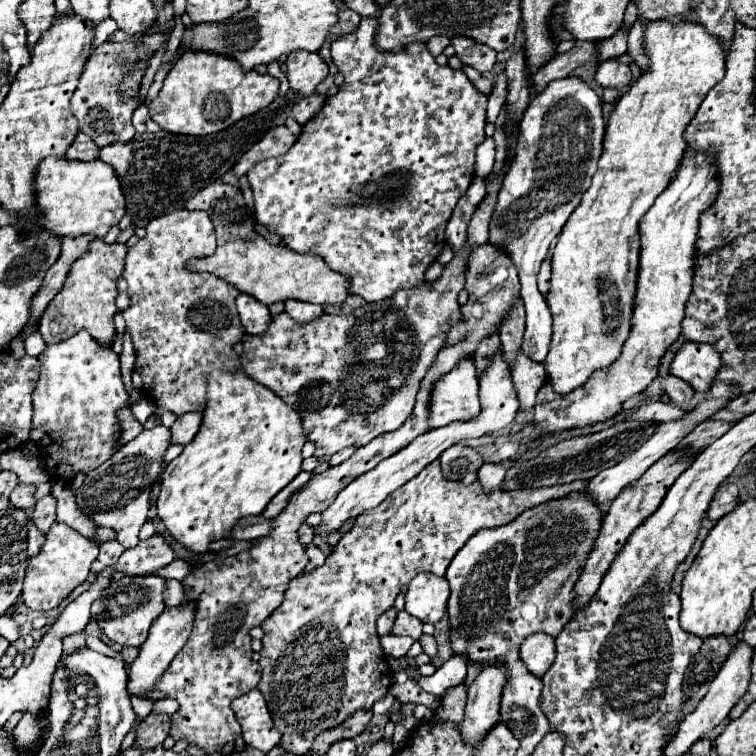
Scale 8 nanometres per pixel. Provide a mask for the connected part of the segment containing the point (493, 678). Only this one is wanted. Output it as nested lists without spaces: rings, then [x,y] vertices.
[[[490,664],[490,666],[484,666],[482,672],[478,674],[478,678],[468,686],[466,714],[460,724],[460,734],[464,738],[468,738],[468,744],[472,744],[472,746],[480,744],[480,740],[484,740],[482,736],[486,736],[496,724],[500,724],[498,710],[500,710],[500,694],[502,694],[504,684],[506,684],[506,668],[502,664]]]

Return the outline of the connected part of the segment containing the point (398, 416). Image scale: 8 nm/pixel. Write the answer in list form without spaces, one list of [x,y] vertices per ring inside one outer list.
[[[514,126],[512,130],[512,144],[508,148],[504,168],[486,182],[486,196],[468,224],[468,248],[464,248],[464,252],[460,254],[454,254],[452,262],[444,268],[442,276],[436,282],[424,282],[420,284],[420,288],[398,290],[392,298],[378,304],[366,304],[348,316],[324,314],[308,324],[298,324],[290,316],[286,316],[272,322],[268,332],[264,332],[262,336],[246,336],[242,354],[244,372],[276,392],[294,410],[302,410],[304,434],[310,442],[316,444],[314,456],[320,462],[330,460],[332,454],[346,446],[366,446],[376,436],[400,428],[400,424],[404,424],[404,420],[408,420],[408,416],[412,414],[416,392],[420,390],[420,380],[424,380],[428,368],[432,366],[432,360],[436,360],[436,352],[440,352],[440,348],[444,346],[448,328],[452,328],[452,324],[460,320],[458,294],[464,290],[468,252],[472,246],[488,244],[488,220],[492,220],[496,194],[500,192],[500,184],[516,154],[516,136],[518,126]]]

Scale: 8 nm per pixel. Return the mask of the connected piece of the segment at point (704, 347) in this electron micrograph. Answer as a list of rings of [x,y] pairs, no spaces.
[[[686,342],[670,364],[670,374],[686,380],[696,392],[704,394],[710,390],[722,360],[710,344]]]

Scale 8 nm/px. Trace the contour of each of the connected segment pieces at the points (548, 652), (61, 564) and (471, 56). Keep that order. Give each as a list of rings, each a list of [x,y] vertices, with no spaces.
[[[544,632],[528,636],[520,646],[520,656],[532,674],[544,676],[544,672],[552,666],[552,660],[556,656],[554,638]]]
[[[54,522],[52,528],[46,532],[46,542],[40,548],[40,552],[28,562],[26,578],[24,578],[24,590],[22,590],[22,602],[36,612],[50,612],[62,604],[62,600],[72,594],[76,586],[80,586],[88,574],[90,564],[98,556],[98,542],[90,540],[70,526],[62,522]]]
[[[456,36],[452,38],[452,46],[456,48],[456,56],[462,60],[462,64],[472,66],[478,72],[488,72],[496,62],[496,52],[472,38]]]

